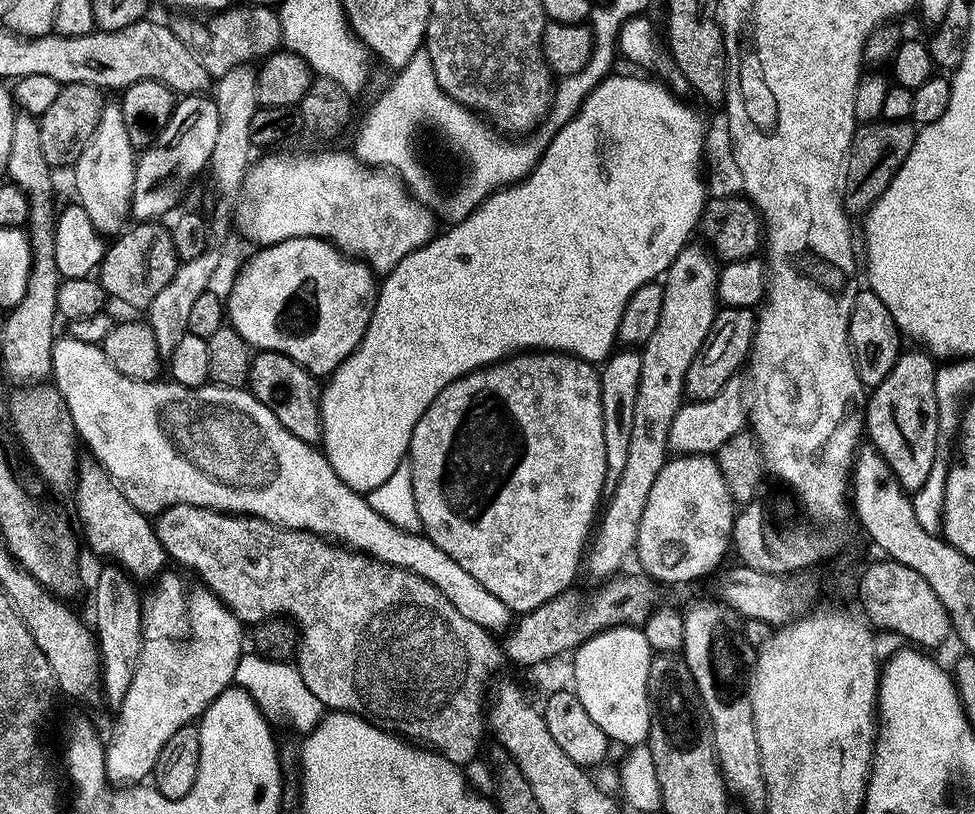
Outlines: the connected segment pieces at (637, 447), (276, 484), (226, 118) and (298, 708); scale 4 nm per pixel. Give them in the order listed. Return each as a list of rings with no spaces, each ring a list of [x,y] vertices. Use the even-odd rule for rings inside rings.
[[[695,242],[685,244],[684,249],[668,267],[662,280],[664,286],[662,318],[658,318],[658,326],[654,329],[654,334],[650,334],[650,338],[643,344],[640,352],[642,378],[638,382],[638,402],[634,402],[634,426],[630,429],[630,450],[626,453],[626,467],[611,485],[610,493],[602,508],[602,515],[598,520],[598,527],[591,537],[590,547],[586,552],[586,572],[588,568],[589,574],[597,576],[600,582],[616,576],[623,569],[620,567],[627,562],[628,556],[630,560],[635,553],[638,522],[642,522],[642,510],[646,510],[646,501],[650,499],[650,486],[654,486],[654,481],[658,479],[658,470],[662,470],[662,466],[670,459],[668,447],[670,422],[674,422],[674,414],[686,400],[684,390],[686,370],[690,370],[690,362],[694,362],[698,350],[712,333],[712,323],[718,311],[716,280],[720,277],[720,268],[717,257],[703,243],[701,244],[695,244]]]
[[[65,335],[63,339],[57,339],[52,345],[51,379],[70,410],[77,437],[82,441],[83,447],[85,444],[92,451],[89,453],[116,479],[116,483],[126,494],[128,501],[138,511],[145,514],[159,514],[166,508],[174,507],[175,504],[189,504],[199,508],[209,508],[215,512],[257,516],[258,519],[276,524],[279,528],[296,528],[300,532],[312,532],[316,536],[323,536],[355,551],[364,552],[376,560],[392,565],[393,568],[405,568],[407,572],[413,572],[422,578],[426,578],[434,586],[438,586],[438,590],[442,590],[442,594],[446,594],[446,598],[450,598],[450,602],[454,602],[458,614],[470,618],[470,622],[478,622],[478,626],[482,626],[487,632],[499,634],[500,631],[500,633],[503,633],[505,630],[512,628],[514,613],[511,608],[506,606],[506,602],[502,602],[497,596],[490,594],[490,590],[486,590],[486,586],[482,586],[482,582],[478,582],[478,578],[466,574],[466,570],[462,570],[462,566],[458,566],[458,562],[454,562],[454,558],[450,558],[450,554],[438,550],[438,546],[434,546],[434,542],[430,542],[427,536],[407,532],[390,522],[386,522],[386,518],[382,518],[382,514],[378,514],[378,510],[374,510],[369,506],[367,499],[361,493],[354,491],[350,486],[346,486],[346,482],[342,482],[338,478],[338,474],[334,474],[334,466],[330,466],[330,462],[319,447],[302,442],[302,438],[294,438],[294,434],[290,434],[290,430],[286,430],[286,426],[282,426],[282,422],[278,422],[276,415],[247,387],[223,388],[220,384],[209,382],[200,388],[187,388],[181,384],[172,383],[171,379],[168,378],[135,380],[126,374],[122,374],[112,365],[110,358],[104,353],[100,344],[76,341],[74,337],[69,335]]]
[[[243,64],[222,74],[214,84],[214,99],[220,121],[218,138],[215,139],[210,161],[212,188],[220,196],[236,198],[241,195],[244,187],[244,173],[248,171],[250,161],[253,159],[252,152],[254,153],[254,145],[250,142],[250,121],[254,118],[257,108],[261,107],[258,102],[256,68]]]
[[[259,654],[241,655],[234,681],[235,687],[246,690],[267,719],[276,726],[286,724],[300,730],[302,734],[313,731],[323,719],[324,704],[314,698],[314,693],[302,680],[302,674],[295,663],[282,660],[268,660]]]

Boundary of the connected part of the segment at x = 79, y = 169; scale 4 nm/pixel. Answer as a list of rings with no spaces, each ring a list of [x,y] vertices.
[[[105,103],[98,126],[74,165],[74,171],[76,171],[75,199],[86,210],[86,214],[90,214],[90,222],[94,222],[94,226],[102,234],[109,234],[108,232],[112,232],[111,234],[119,233],[129,223],[137,157],[138,152],[130,142],[130,134],[126,134],[126,122],[119,103]]]

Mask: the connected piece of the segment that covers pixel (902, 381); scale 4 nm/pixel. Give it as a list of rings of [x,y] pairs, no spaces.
[[[923,350],[916,352],[901,351],[898,362],[894,362],[894,370],[882,378],[877,388],[871,389],[864,405],[864,426],[866,436],[871,447],[875,448],[878,454],[890,466],[894,478],[902,485],[904,491],[913,494],[926,482],[931,467],[938,460],[936,454],[936,443],[942,440],[942,433],[939,426],[938,398],[935,397],[935,378],[938,364],[929,353]]]

